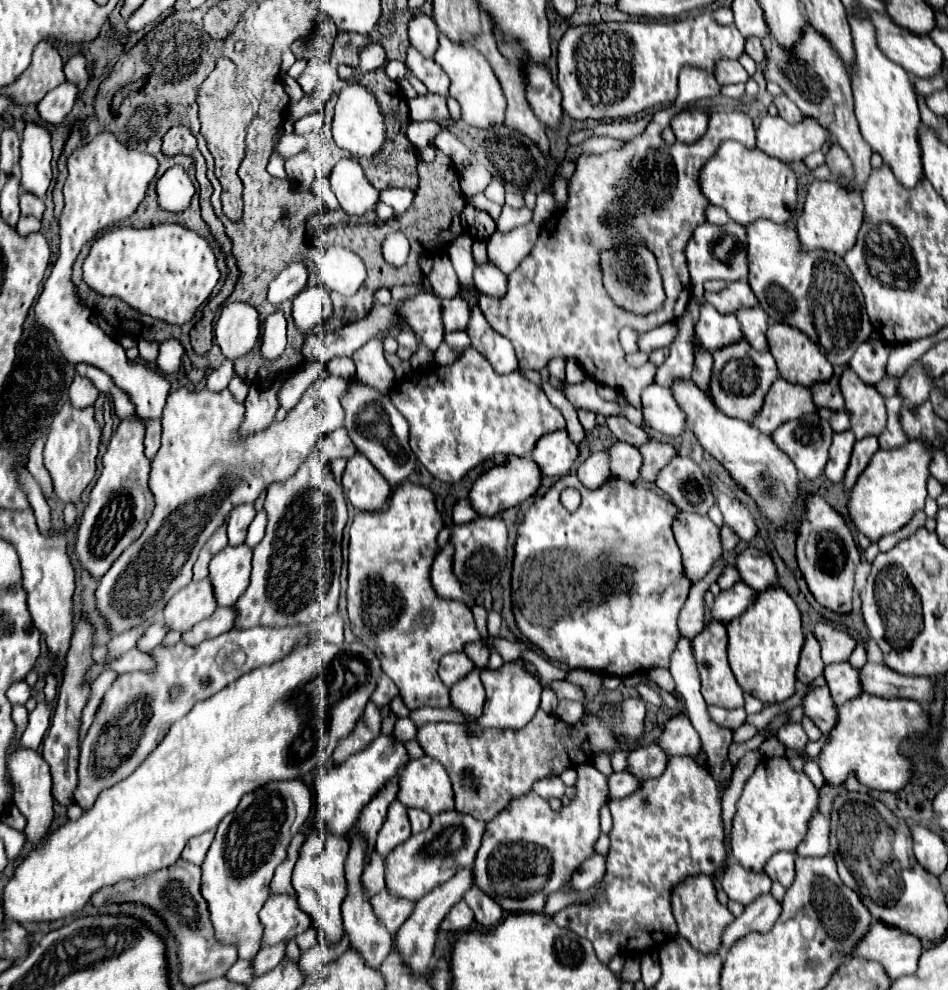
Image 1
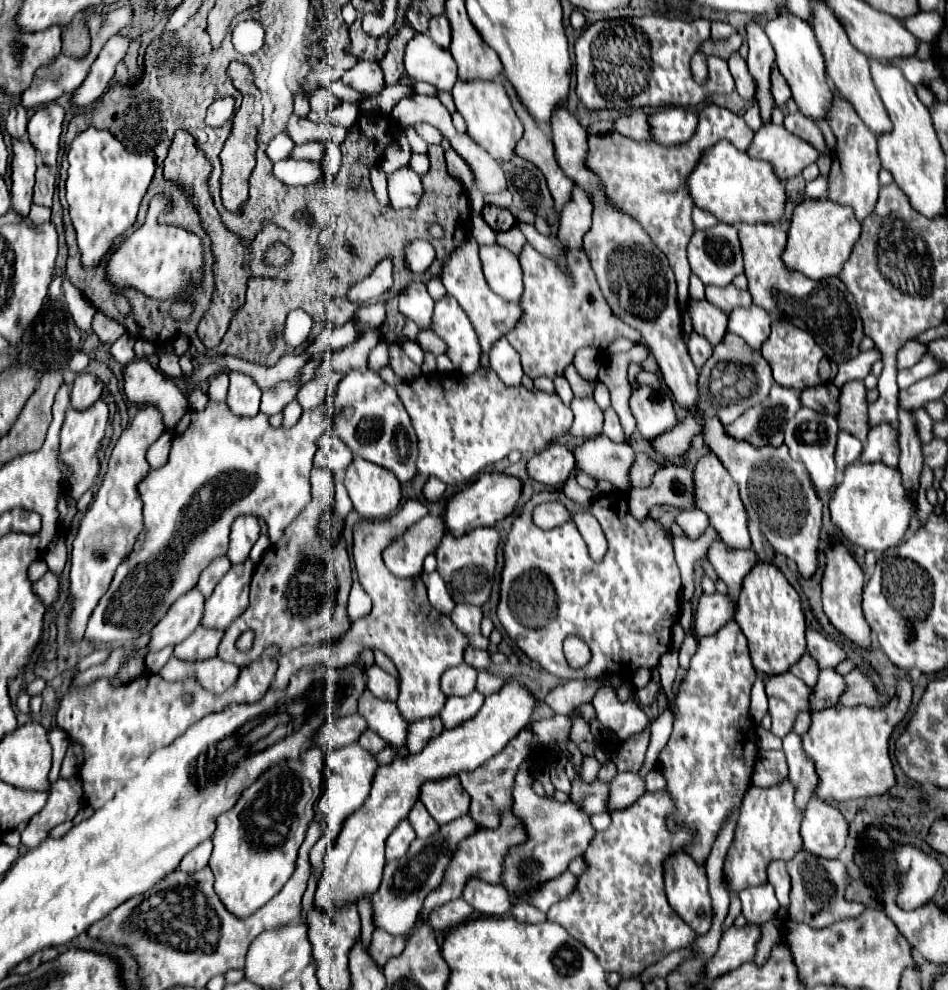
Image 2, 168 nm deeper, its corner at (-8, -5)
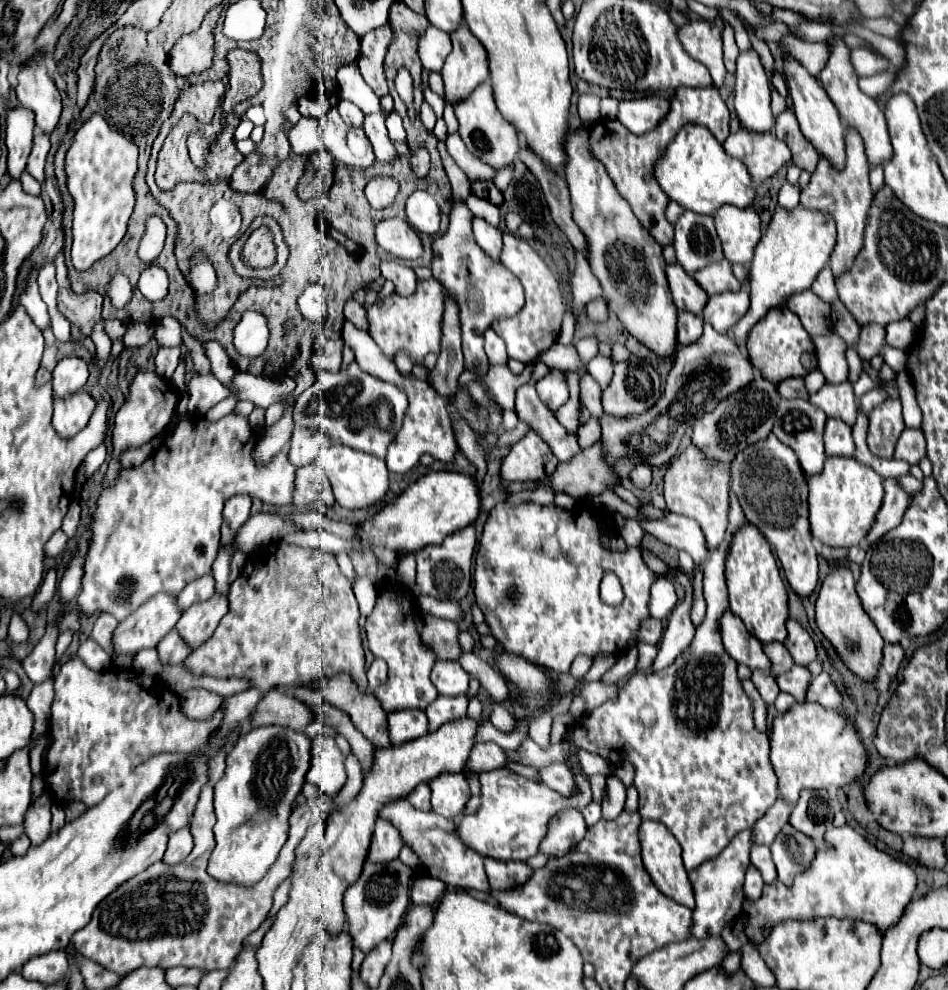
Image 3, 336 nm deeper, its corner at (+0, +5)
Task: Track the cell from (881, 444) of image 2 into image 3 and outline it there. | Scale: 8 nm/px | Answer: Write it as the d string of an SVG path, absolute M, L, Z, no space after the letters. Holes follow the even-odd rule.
M886 399L870 413L870 429L868 429L868 447L876 457L890 459L894 451L894 443L904 431L902 405L900 399Z

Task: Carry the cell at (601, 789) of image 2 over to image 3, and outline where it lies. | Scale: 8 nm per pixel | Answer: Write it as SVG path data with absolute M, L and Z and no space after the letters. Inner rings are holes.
M550 763L550 765L538 767L536 775L550 789L562 791L562 795L568 795L568 791L572 791L572 775L568 775L568 769L564 767L564 763Z

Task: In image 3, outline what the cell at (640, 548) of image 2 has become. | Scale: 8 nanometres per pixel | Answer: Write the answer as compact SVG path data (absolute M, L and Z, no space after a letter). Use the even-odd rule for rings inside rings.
M524 501L516 507L500 503L490 511L478 541L474 595L480 611L484 613L486 625L508 653L524 655L528 661L550 671L568 673L576 655L620 655L624 649L634 645L634 635L640 629L640 621L648 617L648 599L654 573L644 565L636 547L630 547L626 553L616 553L602 547L598 541L598 527L600 523L588 505L562 509L556 505L540 507L538 503ZM604 571L614 571L624 587L626 597L618 607L602 603L598 595L598 585Z

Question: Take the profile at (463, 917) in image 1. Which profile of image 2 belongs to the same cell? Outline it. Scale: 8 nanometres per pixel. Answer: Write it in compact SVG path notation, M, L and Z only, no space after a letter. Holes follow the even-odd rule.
M456 899L452 901L452 905L442 905L440 909L436 909L436 913L432 913L430 917L430 925L434 929L440 931L448 931L460 923L464 923L466 919L470 919L472 915L472 907L468 903L464 903L464 899Z

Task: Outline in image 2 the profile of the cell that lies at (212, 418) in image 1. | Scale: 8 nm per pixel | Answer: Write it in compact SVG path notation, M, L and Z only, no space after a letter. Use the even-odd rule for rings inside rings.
M326 399L316 409L304 411L294 427L274 429L266 415L258 413L256 417L240 417L234 415L224 401L208 401L206 409L202 411L190 409L174 427L168 463L160 469L152 469L140 483L146 541L136 541L136 549L116 569L112 585L90 615L86 637L104 643L126 643L150 633L164 613L174 605L174 601L196 587L202 569L212 559L228 551L230 529L240 515L256 515L264 519L272 531L270 539L276 543L300 509L304 509L304 505L310 501L308 475L318 449L318 439L332 427L330 411L336 413L332 403Z

